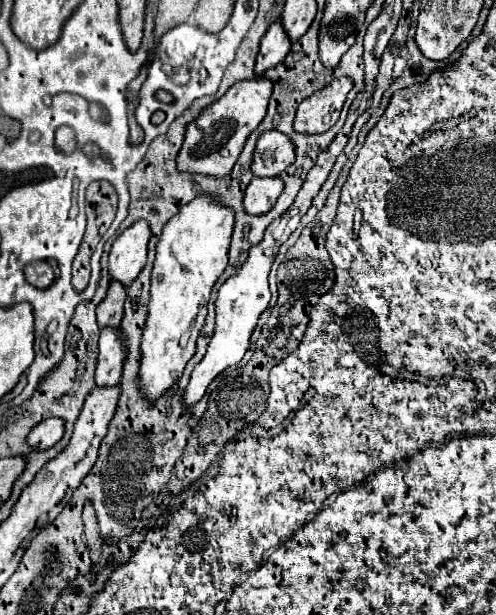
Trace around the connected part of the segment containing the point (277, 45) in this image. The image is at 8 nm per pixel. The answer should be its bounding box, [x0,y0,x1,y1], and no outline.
[255,21,291,77]

